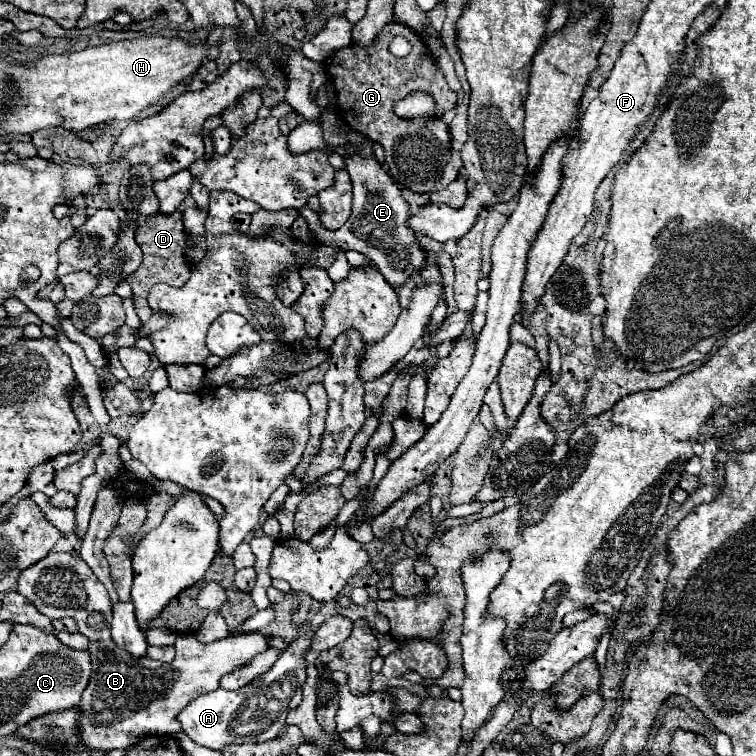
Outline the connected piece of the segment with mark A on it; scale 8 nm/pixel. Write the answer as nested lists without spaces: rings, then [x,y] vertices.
[[[304,626],[300,636],[292,640],[278,660],[270,666],[268,672],[256,676],[250,684],[228,692],[228,690],[214,690],[212,694],[202,694],[200,698],[192,700],[180,712],[182,730],[200,746],[220,750],[224,744],[244,744],[244,742],[264,742],[274,738],[286,722],[286,716],[292,708],[302,702],[302,684],[306,680],[306,654],[314,642],[314,628]]]

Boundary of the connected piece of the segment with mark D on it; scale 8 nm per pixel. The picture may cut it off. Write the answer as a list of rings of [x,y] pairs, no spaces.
[[[178,210],[172,212],[172,214],[152,216],[146,224],[142,224],[136,230],[136,242],[140,244],[140,248],[144,252],[144,260],[142,260],[140,268],[134,274],[130,274],[126,280],[132,286],[132,292],[134,292],[132,300],[134,300],[134,306],[136,306],[136,314],[140,316],[142,322],[148,322],[148,316],[150,316],[146,296],[148,296],[148,290],[154,284],[164,282],[164,284],[170,284],[170,286],[184,286],[188,282],[190,272],[192,272],[192,264],[184,256],[186,238],[188,238],[188,234],[182,226],[182,214]]]

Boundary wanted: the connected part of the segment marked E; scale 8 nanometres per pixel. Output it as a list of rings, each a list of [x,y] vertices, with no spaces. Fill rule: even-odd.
[[[338,122],[338,128],[346,134],[348,156],[344,156],[344,162],[354,184],[352,214],[340,230],[330,232],[320,224],[318,214],[307,205],[302,207],[299,213],[306,219],[311,234],[319,243],[330,244],[334,248],[338,246],[344,250],[358,250],[366,254],[382,272],[382,276],[398,290],[418,270],[418,266],[424,264],[424,250],[418,246],[416,234],[406,228],[410,208],[402,198],[402,192],[396,182],[388,178],[388,172],[374,158],[374,142],[364,134],[358,134],[344,122]]]

